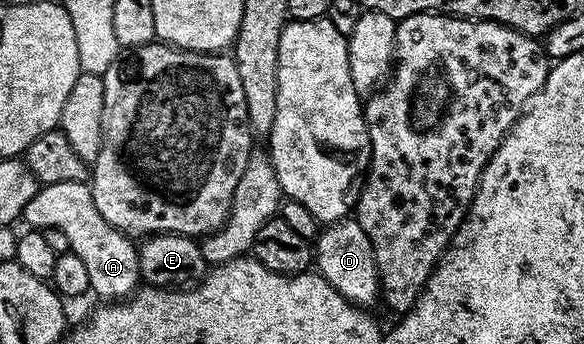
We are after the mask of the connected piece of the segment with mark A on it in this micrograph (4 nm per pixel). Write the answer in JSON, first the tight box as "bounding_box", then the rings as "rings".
{"bounding_box":[22,181,140,301],"rings":[[[60,181],[59,183],[47,183],[39,186],[38,192],[28,201],[28,205],[22,211],[22,219],[25,226],[30,229],[60,229],[60,233],[68,236],[70,250],[76,253],[76,257],[84,260],[88,269],[88,281],[90,291],[98,294],[102,301],[121,301],[134,294],[140,283],[138,273],[138,247],[131,236],[125,235],[120,229],[108,225],[104,217],[100,217],[100,209],[96,209],[96,201],[92,197],[89,186],[85,182]]]}

